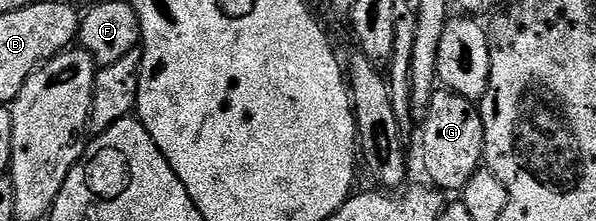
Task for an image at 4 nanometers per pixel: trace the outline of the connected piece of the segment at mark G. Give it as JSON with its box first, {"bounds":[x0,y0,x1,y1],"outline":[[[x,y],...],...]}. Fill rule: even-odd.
{"bounds":[421,90,485,193],"outline":[[[448,90],[434,91],[421,128],[421,152],[425,155],[425,172],[442,193],[460,193],[482,167],[485,159],[485,131],[480,107],[474,101]]]}

